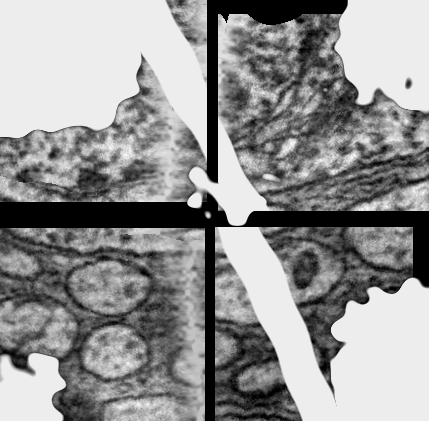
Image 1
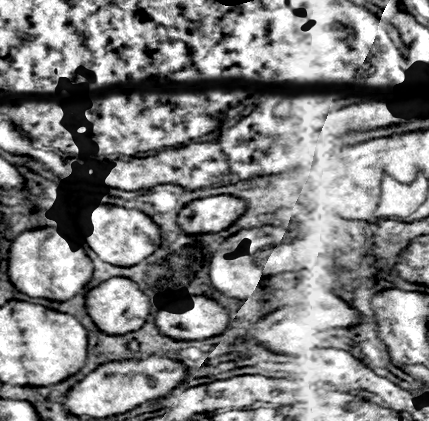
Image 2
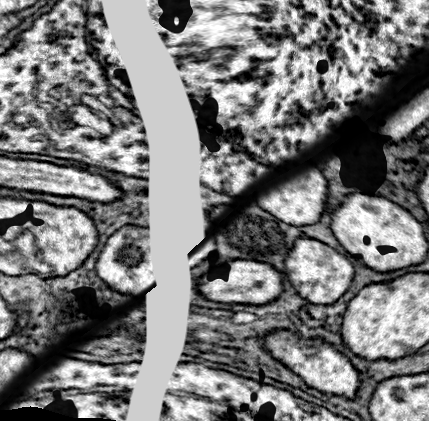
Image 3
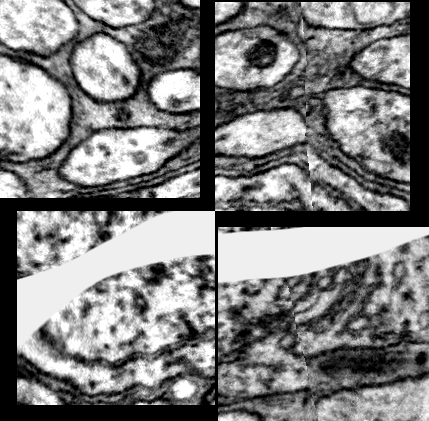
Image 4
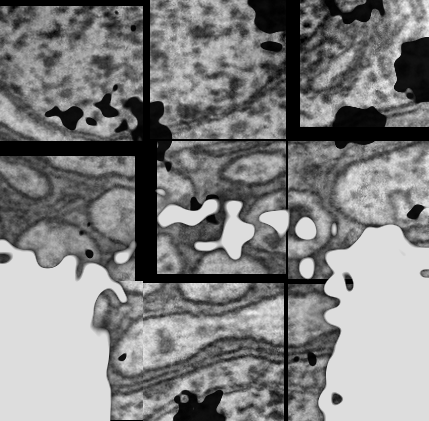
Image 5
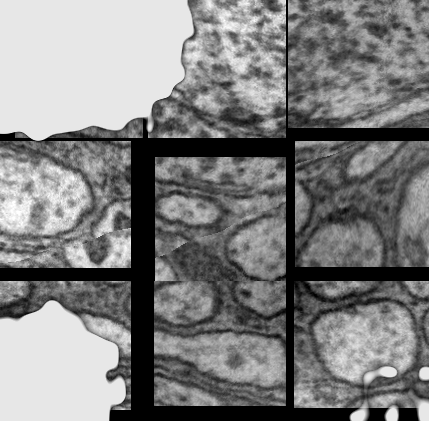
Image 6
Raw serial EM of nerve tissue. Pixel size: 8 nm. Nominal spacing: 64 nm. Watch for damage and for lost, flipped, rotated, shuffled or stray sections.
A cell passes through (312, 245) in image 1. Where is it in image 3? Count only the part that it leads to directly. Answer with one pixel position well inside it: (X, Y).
(136, 260)

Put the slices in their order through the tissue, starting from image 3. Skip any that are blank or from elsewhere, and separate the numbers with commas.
3, 2, 4, 5, 6, 1

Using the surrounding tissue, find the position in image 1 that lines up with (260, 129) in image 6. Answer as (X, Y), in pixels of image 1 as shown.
(124, 181)

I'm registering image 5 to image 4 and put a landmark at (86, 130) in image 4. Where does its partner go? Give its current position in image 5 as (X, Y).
(124, 321)

